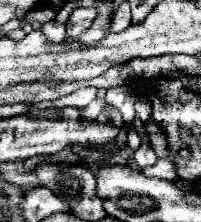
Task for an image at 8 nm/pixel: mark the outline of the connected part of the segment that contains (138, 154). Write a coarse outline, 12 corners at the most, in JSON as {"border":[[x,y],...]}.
{"border":[[135,121],[137,133],[143,139],[134,152],[140,169],[154,165],[158,158],[151,147],[145,127]]}

